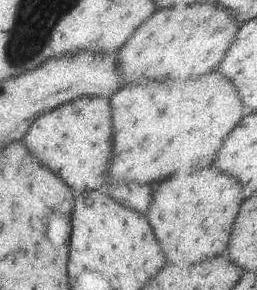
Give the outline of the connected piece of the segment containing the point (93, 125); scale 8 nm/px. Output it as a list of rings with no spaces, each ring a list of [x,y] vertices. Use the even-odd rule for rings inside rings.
[[[81,96],[35,119],[25,133],[23,143],[39,159],[39,163],[57,173],[71,189],[100,191],[106,185],[106,171],[112,158],[111,124],[108,98]]]

